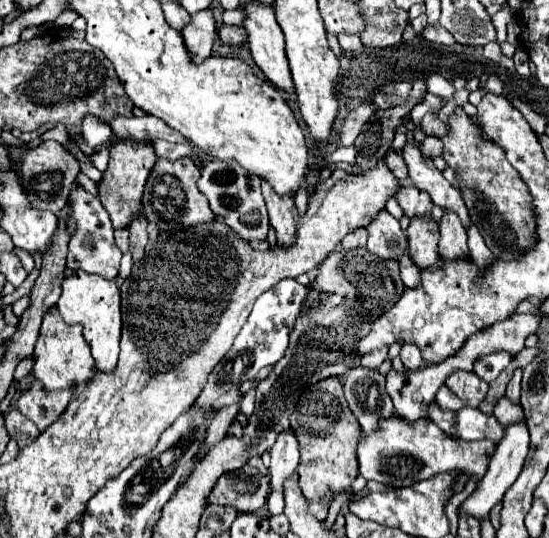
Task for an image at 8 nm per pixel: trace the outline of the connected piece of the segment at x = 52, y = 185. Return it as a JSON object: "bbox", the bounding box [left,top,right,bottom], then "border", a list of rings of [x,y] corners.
{"bbox":[22,141,80,213],"border":[[[42,141],[38,147],[26,151],[22,159],[22,185],[30,203],[38,209],[48,209],[58,213],[70,195],[70,189],[76,183],[76,175],[80,173],[78,161],[56,141]]]}

